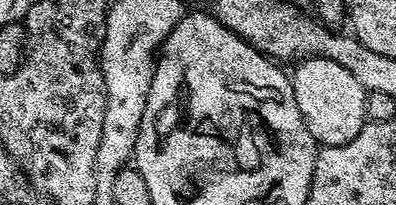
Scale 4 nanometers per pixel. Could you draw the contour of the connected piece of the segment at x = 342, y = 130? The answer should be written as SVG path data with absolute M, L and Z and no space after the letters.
M314 58L305 59L298 64L299 67L290 76L293 85L293 93L297 101L297 109L301 109L301 117L309 129L309 133L314 137L316 144L324 147L333 145L345 145L361 133L363 124L368 122L365 101L367 93L349 73L349 69L344 69L337 61Z

